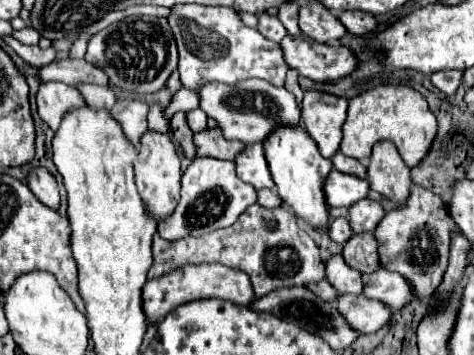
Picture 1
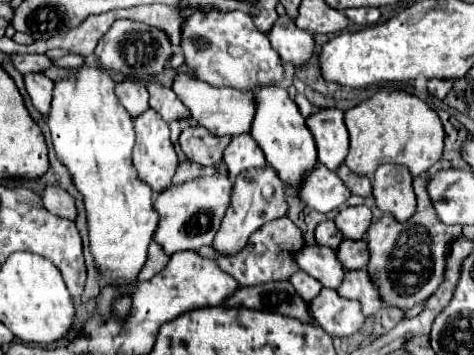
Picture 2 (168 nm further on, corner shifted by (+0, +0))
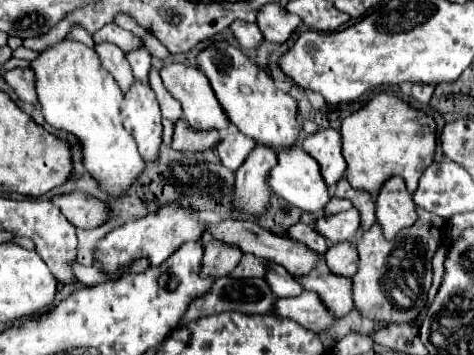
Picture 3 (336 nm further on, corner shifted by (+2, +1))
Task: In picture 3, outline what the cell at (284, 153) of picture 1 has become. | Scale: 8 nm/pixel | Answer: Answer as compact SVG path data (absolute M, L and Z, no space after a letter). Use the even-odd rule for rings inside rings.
M215 43L199 53L199 67L209 77L211 87L223 105L229 121L245 135L263 145L273 145L275 149L293 147L299 141L301 123L297 119L299 109L291 95L279 91L273 79L259 69L239 47L229 43Z

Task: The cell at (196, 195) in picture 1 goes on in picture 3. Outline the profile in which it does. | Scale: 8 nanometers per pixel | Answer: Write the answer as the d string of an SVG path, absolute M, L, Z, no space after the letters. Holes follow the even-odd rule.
M169 201L169 203L159 205L159 209L153 213L147 213L145 217L139 217L135 221L129 221L121 227L113 229L105 239L101 239L97 243L95 259L103 263L103 269L109 275L113 275L117 271L117 267L133 261L133 259L139 259L143 255L149 255L151 265L161 265L183 243L187 243L187 241L203 243L205 225L207 225L207 221L199 215L197 209L193 209L189 205L181 205L179 201Z

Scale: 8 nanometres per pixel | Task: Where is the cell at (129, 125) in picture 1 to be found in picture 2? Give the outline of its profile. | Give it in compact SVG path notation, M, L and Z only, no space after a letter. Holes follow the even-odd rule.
M121 80L115 88L119 102L125 106L125 110L129 110L129 114L135 118L135 114L141 114L143 110L149 108L147 100L149 100L149 92L141 82L135 80Z

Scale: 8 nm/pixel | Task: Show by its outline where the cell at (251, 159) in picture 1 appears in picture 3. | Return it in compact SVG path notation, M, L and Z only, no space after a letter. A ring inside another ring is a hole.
M229 131L217 145L217 155L227 169L237 171L243 165L245 157L253 151L253 145L257 143L251 137L245 137L241 131Z

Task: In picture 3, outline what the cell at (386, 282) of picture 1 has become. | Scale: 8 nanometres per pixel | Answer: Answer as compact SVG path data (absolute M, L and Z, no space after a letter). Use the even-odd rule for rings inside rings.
M313 269L309 275L297 279L303 285L303 289L315 291L323 299L327 309L337 317L345 317L355 309L353 287L351 287L353 281L349 277L341 277L331 271Z

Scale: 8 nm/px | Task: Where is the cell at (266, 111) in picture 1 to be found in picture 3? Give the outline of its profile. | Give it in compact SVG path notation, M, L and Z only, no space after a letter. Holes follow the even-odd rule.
M167 63L159 75L163 79L165 89L183 105L183 117L189 121L189 125L193 129L197 129L197 131L209 131L209 129L223 131L231 125L231 121L225 117L225 111L221 109L221 103L213 95L213 87L209 85L209 79L205 77L203 71L199 71L195 67L187 67L183 63Z

